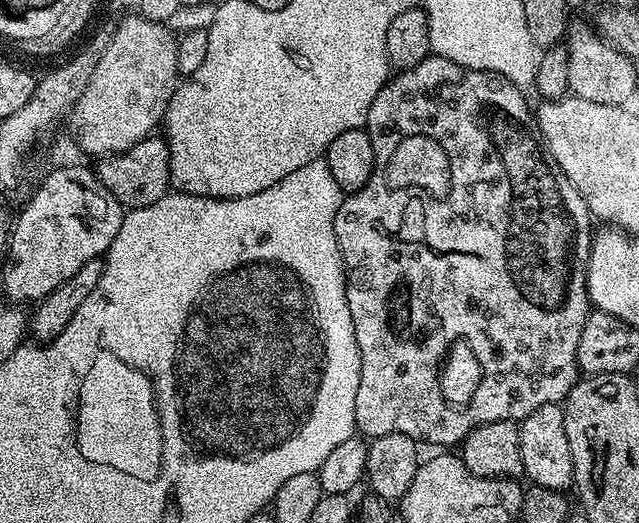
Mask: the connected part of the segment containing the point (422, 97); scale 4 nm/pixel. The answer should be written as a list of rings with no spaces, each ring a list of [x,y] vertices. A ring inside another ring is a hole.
[[[432,54],[421,62],[417,62],[417,66],[396,71],[379,91],[377,98],[373,98],[373,106],[369,106],[369,118],[365,131],[369,134],[375,150],[375,173],[371,175],[369,182],[360,192],[344,195],[343,205],[337,210],[335,219],[335,237],[343,259],[343,270],[347,274],[349,314],[353,318],[353,330],[357,334],[357,346],[361,354],[361,378],[355,399],[355,426],[364,437],[374,438],[396,432],[405,434],[424,445],[427,443],[459,446],[471,431],[485,422],[501,422],[502,420],[518,422],[524,420],[529,414],[533,414],[537,406],[563,404],[572,386],[581,378],[577,362],[577,341],[581,338],[581,329],[585,327],[585,318],[593,310],[592,302],[587,296],[587,258],[591,253],[593,217],[585,206],[585,198],[577,200],[576,195],[575,200],[571,200],[573,194],[578,194],[579,191],[571,185],[569,178],[563,179],[563,186],[561,186],[567,208],[515,208],[511,198],[507,202],[507,208],[497,208],[497,204],[493,204],[491,208],[485,208],[485,202],[491,204],[493,200],[487,190],[481,192],[483,186],[477,186],[477,208],[435,208],[435,194],[429,188],[417,186],[417,184],[393,186],[389,178],[391,162],[399,146],[413,138],[425,138],[435,144],[435,134],[443,130],[443,124],[461,124],[471,118],[483,116],[483,120],[477,120],[477,122],[489,140],[503,142],[503,136],[507,136],[507,142],[513,142],[513,144],[536,144],[539,140],[533,140],[533,134],[531,134],[537,127],[533,108],[532,105],[527,105],[527,100],[523,96],[526,95],[509,83],[504,76],[466,68],[449,58]]]

